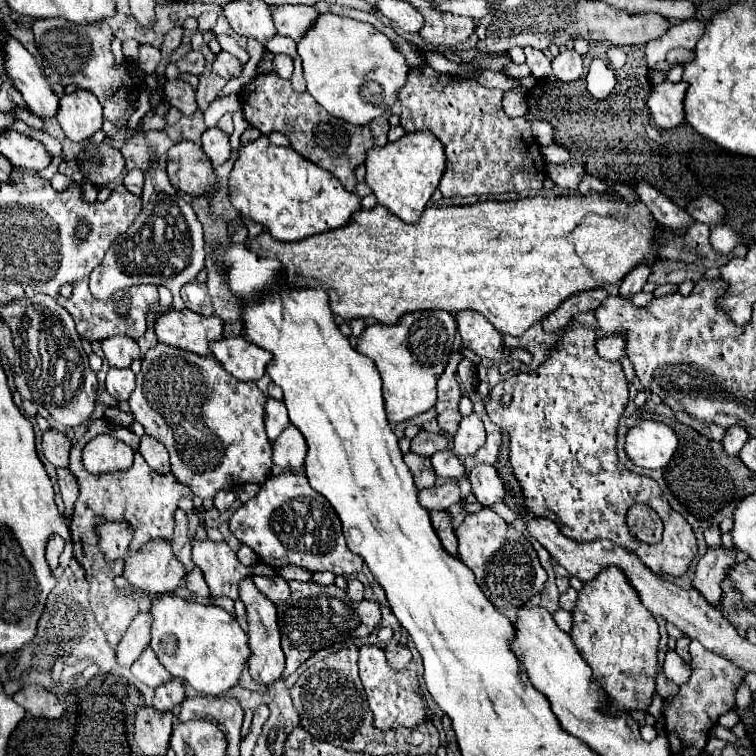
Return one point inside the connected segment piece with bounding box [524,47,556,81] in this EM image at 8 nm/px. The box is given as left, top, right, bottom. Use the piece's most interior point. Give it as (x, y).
(540, 64)

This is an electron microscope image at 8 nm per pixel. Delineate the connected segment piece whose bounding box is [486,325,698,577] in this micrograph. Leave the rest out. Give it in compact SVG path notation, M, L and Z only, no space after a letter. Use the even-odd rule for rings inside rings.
M574 325L574 327L570 327L570 329L566 331L566 335L562 335L560 343L558 343L556 349L550 353L550 357L548 357L548 361L546 361L544 365L540 365L540 367L538 367L536 371L532 371L532 373L520 373L520 375L514 375L514 377L510 377L510 379L498 383L498 385L490 391L490 399L488 399L488 403L486 403L486 413L488 413L488 417L490 417L492 423L496 423L502 431L508 433L508 439L510 439L510 441L508 441L508 443L510 443L510 465L512 465L512 469L514 469L516 479L518 479L520 485L522 485L526 509L528 509L530 515L552 519L552 521L560 527L560 533L566 535L568 539L574 539L574 541L580 541L580 543L582 543L582 541L608 539L608 541L612 541L612 543L616 543L616 545L620 545L620 547L624 547L624 549L636 553L636 555L640 557L640 561L642 561L652 573L656 573L656 575L660 575L660 577L680 577L680 575L684 575L684 573L688 571L692 559L696 557L698 541L696 541L696 535L694 535L692 527L688 525L688 521L686 521L682 515L674 513L674 509L670 507L670 503L668 503L666 497L662 495L658 483L656 483L652 477L644 477L644 475L638 475L638 473L628 471L628 469L618 461L618 455L616 455L616 433L618 433L618 421L620 421L620 417L622 417L626 405L628 405L628 381L626 381L626 377L624 377L624 373L622 373L620 363L618 363L618 361L612 363L612 361L600 359L598 353L596 353L596 347L594 347L594 331L592 331L590 327ZM502 393L510 393L510 395L512 395L512 403L510 403L508 407L502 407L502 405L500 405ZM632 503L646 503L648 507L652 507L652 509L660 515L660 519L664 521L664 537L662 537L660 543L656 543L656 545L646 545L646 543L642 543L642 541L638 541L638 539L634 539L634 537L630 535L628 525L626 525L626 511L632 507Z

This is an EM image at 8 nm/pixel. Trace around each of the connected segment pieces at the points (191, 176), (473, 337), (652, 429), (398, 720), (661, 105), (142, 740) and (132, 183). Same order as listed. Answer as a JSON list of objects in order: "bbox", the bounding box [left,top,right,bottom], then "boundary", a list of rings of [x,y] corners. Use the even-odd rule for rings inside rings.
[{"bbox":[168,141,216,195],"boundary":[[[180,141],[168,151],[168,177],[170,183],[190,195],[202,195],[210,193],[212,185],[216,183],[214,169],[210,167],[210,161],[202,153],[200,145],[192,141]]]},{"bbox":[456,311,504,361],"boundary":[[[460,311],[456,313],[458,333],[464,339],[464,347],[472,349],[478,357],[500,361],[504,355],[502,335],[478,313]]]},{"bbox":[626,421,678,469],"boundary":[[[642,421],[626,435],[626,455],[642,469],[662,469],[678,447],[676,433],[658,421]]]},{"bbox":[360,645,430,731],"boundary":[[[376,645],[360,647],[360,679],[364,683],[370,709],[374,713],[374,725],[382,731],[394,727],[414,727],[430,715],[430,709],[424,703],[424,695],[418,685],[418,665],[410,661],[406,671],[394,671],[384,657],[384,651]]]},{"bbox":[648,81,688,129],"boundary":[[[662,81],[652,87],[652,93],[648,97],[648,107],[654,123],[662,129],[678,127],[684,121],[684,95],[686,95],[688,83],[672,83]]]},{"bbox":[134,707,172,755],"boundary":[[[140,707],[136,713],[136,721],[134,721],[134,741],[138,745],[138,749],[144,755],[162,755],[168,749],[170,743],[170,735],[172,735],[172,713],[166,711],[158,711],[154,707]]]},{"bbox":[124,169,146,197],"boundary":[[[132,169],[132,171],[128,171],[126,177],[124,177],[124,187],[126,187],[130,193],[134,193],[134,195],[140,197],[140,195],[142,195],[144,175],[146,175],[144,169]]]}]

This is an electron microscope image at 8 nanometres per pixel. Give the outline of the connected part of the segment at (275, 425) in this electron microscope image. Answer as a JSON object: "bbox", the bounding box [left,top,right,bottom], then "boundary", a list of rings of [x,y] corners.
{"bbox":[264,399,290,443],"boundary":[[[268,399],[266,401],[266,415],[264,415],[264,421],[266,421],[266,433],[268,433],[268,439],[270,443],[282,433],[282,429],[286,425],[290,425],[290,419],[288,419],[288,411],[286,411],[286,405],[282,401],[276,401],[276,399]]]}

